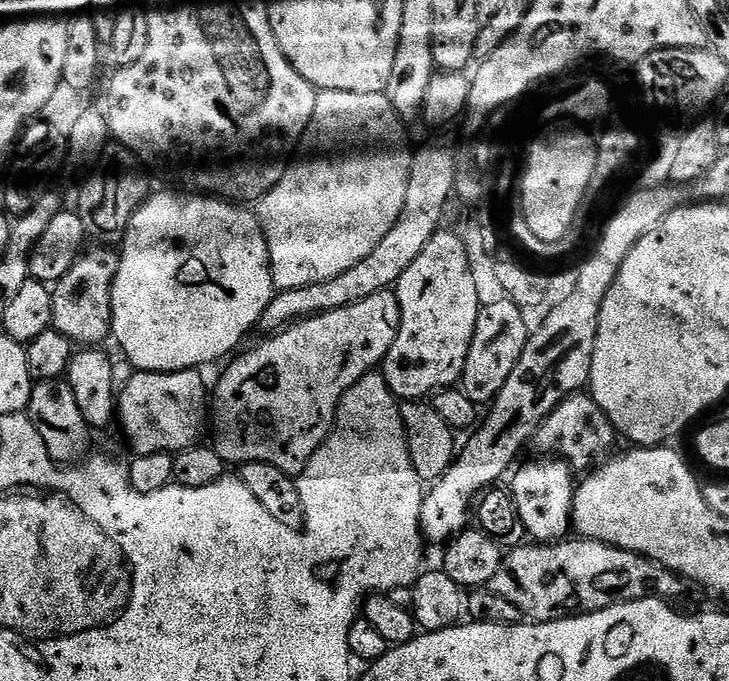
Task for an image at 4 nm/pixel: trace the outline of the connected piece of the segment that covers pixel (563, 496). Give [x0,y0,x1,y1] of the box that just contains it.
[509,458,576,543]

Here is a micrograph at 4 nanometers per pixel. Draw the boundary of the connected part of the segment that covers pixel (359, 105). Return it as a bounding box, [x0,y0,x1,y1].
[258,90,412,292]

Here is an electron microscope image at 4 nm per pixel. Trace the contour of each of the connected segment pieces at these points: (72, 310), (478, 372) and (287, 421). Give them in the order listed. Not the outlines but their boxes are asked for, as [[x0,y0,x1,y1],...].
[[52,247,120,346],[462,298,530,406],[210,290,400,477]]

